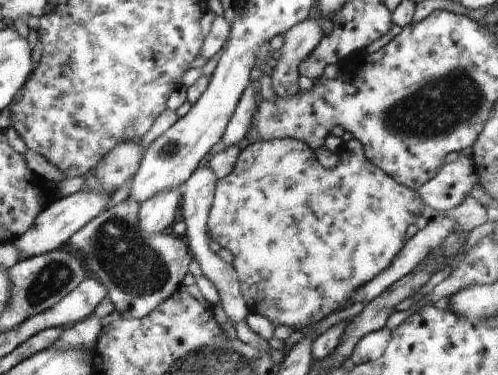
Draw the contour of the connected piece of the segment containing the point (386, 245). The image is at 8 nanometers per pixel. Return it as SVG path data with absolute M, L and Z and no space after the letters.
M282 138L264 141L255 141L247 148L244 148L238 156L238 162L234 170L222 179L217 180L213 204L209 213L207 228L212 241L217 242L232 252L234 260L232 266L239 275L240 289L251 313L264 316L272 322L272 325L289 326L293 331L300 331L305 327L322 320L326 316L352 305L351 295L358 289L373 280L382 270L390 266L392 260L402 251L406 245L405 236L407 228L413 224L421 210L424 202L416 191L400 185L395 179L385 174L374 164L369 163L365 158L362 144L357 139L352 139L342 145L338 152L341 159L340 164L332 169L324 169L317 160L314 153L304 142L292 138Z

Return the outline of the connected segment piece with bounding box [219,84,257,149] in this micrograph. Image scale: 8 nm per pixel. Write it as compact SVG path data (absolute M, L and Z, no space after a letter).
M250 84L248 89L242 94L234 115L230 118L224 135L219 141L225 149L230 146L237 146L249 134L249 129L257 110L256 106L254 89Z

